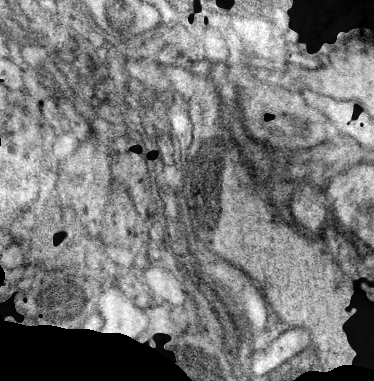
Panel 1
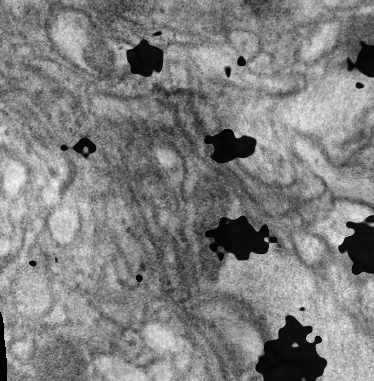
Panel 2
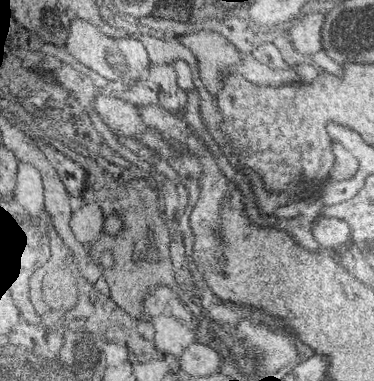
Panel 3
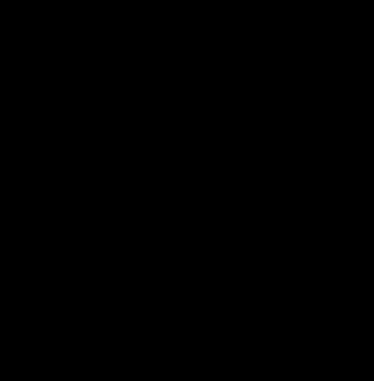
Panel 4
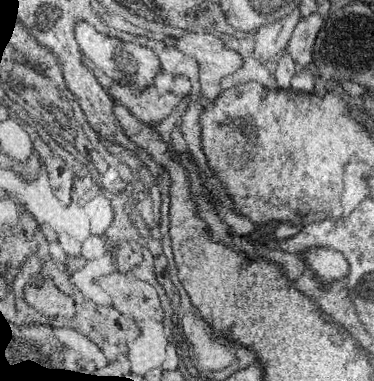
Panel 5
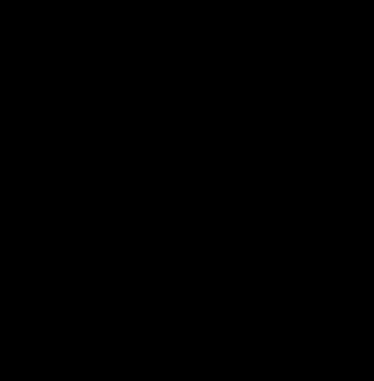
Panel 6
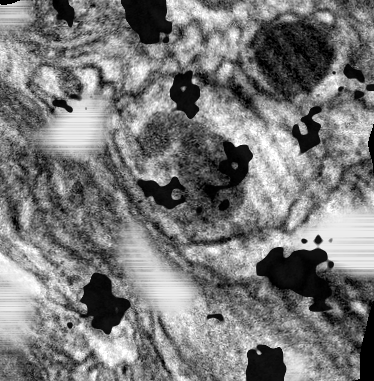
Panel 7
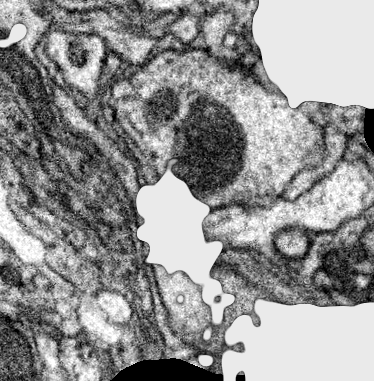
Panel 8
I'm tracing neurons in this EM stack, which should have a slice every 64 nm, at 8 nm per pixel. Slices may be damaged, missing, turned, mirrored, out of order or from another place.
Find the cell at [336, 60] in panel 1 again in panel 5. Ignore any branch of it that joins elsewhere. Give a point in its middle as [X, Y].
[285, 155]

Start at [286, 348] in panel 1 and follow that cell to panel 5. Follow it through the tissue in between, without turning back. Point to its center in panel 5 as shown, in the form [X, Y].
[244, 380]

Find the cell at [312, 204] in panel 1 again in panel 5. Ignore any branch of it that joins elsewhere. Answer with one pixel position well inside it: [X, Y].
[329, 265]

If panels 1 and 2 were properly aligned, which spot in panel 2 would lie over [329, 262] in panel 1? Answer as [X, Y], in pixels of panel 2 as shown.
[330, 288]

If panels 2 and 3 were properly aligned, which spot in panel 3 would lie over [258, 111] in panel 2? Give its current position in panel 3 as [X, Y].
[278, 101]

